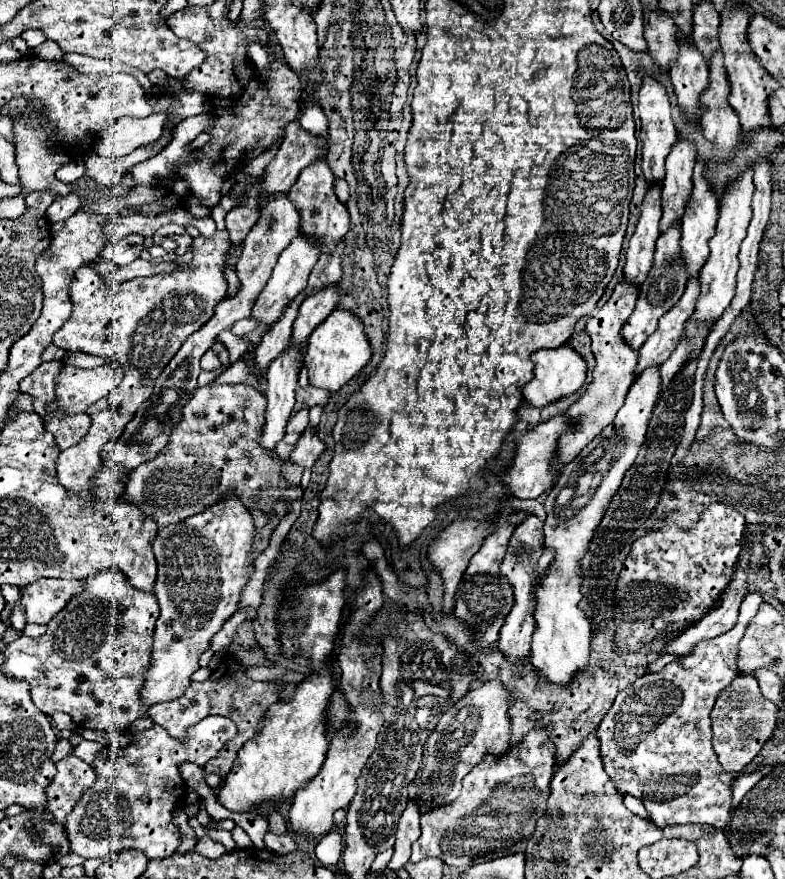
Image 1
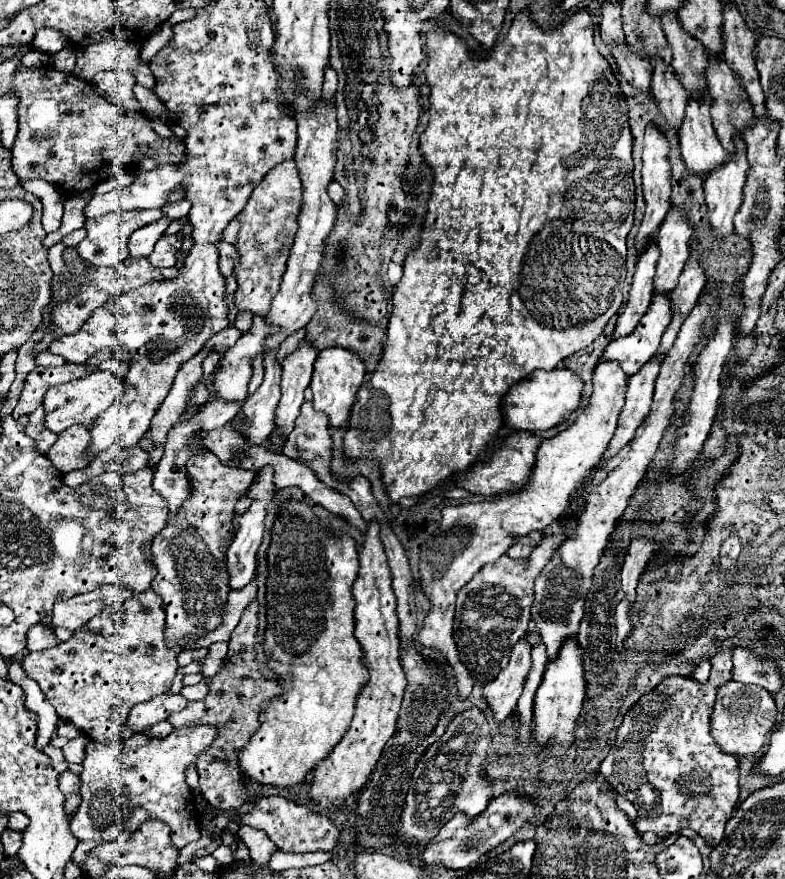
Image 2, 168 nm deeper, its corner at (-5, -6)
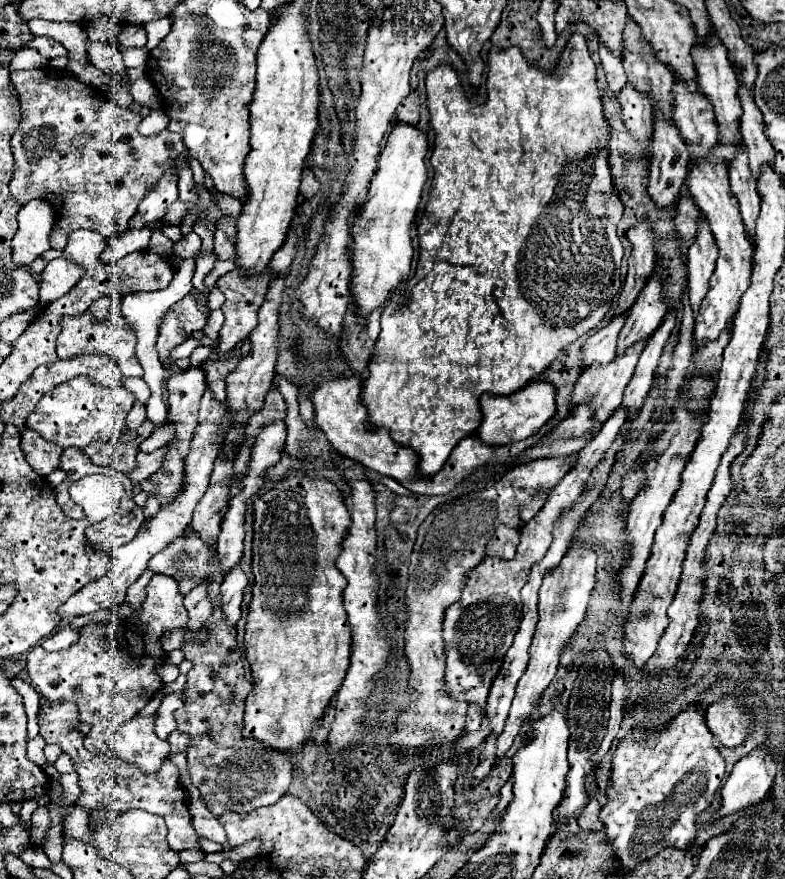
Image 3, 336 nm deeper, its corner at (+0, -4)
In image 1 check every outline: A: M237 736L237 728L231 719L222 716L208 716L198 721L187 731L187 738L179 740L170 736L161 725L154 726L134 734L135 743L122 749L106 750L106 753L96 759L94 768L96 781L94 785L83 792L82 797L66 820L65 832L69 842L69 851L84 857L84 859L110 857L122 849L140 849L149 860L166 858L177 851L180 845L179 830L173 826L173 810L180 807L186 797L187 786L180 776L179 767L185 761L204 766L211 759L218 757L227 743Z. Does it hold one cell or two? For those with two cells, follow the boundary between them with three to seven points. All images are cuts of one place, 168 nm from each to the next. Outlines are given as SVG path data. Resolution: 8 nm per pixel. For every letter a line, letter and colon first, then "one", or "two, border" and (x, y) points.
A: one

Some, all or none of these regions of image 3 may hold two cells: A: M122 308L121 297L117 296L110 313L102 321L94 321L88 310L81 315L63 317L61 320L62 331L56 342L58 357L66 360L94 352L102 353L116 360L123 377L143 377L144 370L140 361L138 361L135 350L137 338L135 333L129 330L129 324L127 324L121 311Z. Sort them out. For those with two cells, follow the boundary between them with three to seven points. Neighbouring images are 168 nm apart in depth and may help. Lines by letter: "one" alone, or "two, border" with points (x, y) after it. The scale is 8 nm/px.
A: one

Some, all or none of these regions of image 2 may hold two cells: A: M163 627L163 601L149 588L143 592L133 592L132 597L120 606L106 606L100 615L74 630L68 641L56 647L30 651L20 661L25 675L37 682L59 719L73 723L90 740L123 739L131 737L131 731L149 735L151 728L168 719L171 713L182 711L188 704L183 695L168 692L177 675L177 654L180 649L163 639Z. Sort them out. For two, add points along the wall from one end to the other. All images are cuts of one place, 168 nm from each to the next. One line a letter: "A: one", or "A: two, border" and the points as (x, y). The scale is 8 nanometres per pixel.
A: two, border (167, 692), (137, 703), (130, 710), (126, 718), (126, 727), (130, 731)

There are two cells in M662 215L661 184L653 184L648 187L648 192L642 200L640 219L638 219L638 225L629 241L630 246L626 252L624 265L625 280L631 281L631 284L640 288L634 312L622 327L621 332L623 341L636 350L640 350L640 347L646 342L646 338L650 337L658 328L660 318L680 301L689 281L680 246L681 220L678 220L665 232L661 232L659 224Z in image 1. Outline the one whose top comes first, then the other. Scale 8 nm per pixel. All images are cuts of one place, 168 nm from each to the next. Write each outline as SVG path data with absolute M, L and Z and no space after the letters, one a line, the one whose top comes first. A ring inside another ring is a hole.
M653 184L648 187L642 200L640 219L626 252L625 280L631 281L636 287L642 286L653 265L656 240L661 234L659 224L662 215L661 184Z
M678 220L671 228L661 232L656 240L653 265L646 280L642 283L642 286L639 286L638 302L636 302L634 312L622 327L621 332L623 341L626 341L626 344L636 350L640 350L640 347L646 342L646 338L650 337L658 328L660 318L680 301L689 281L680 246L681 237L681 220Z

